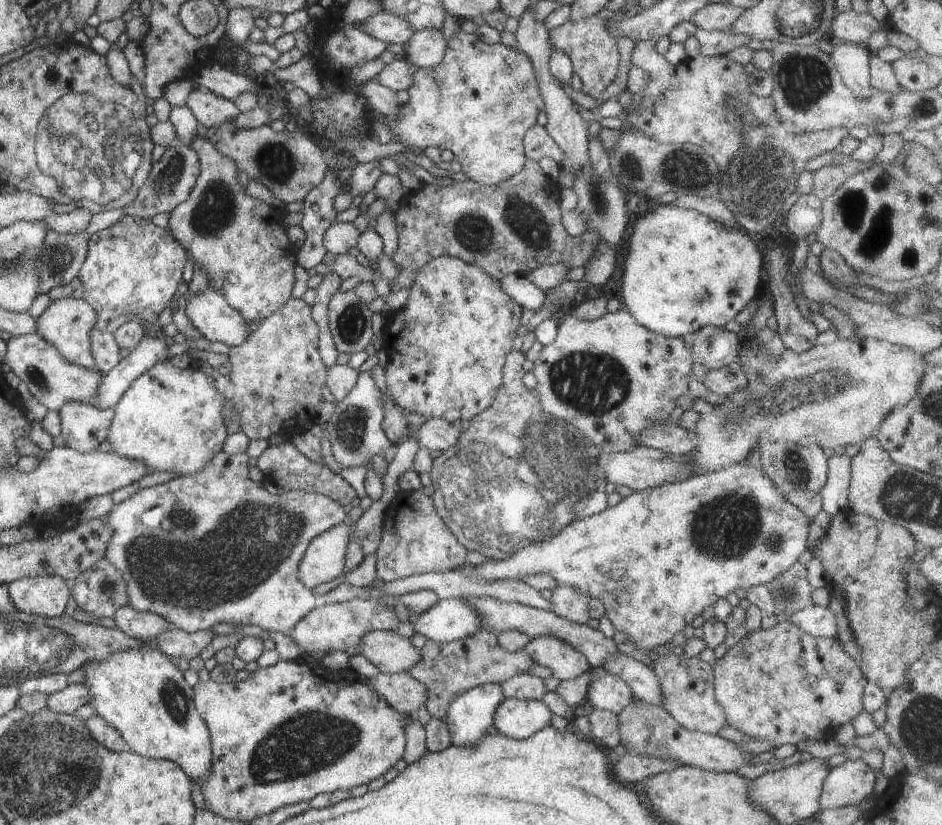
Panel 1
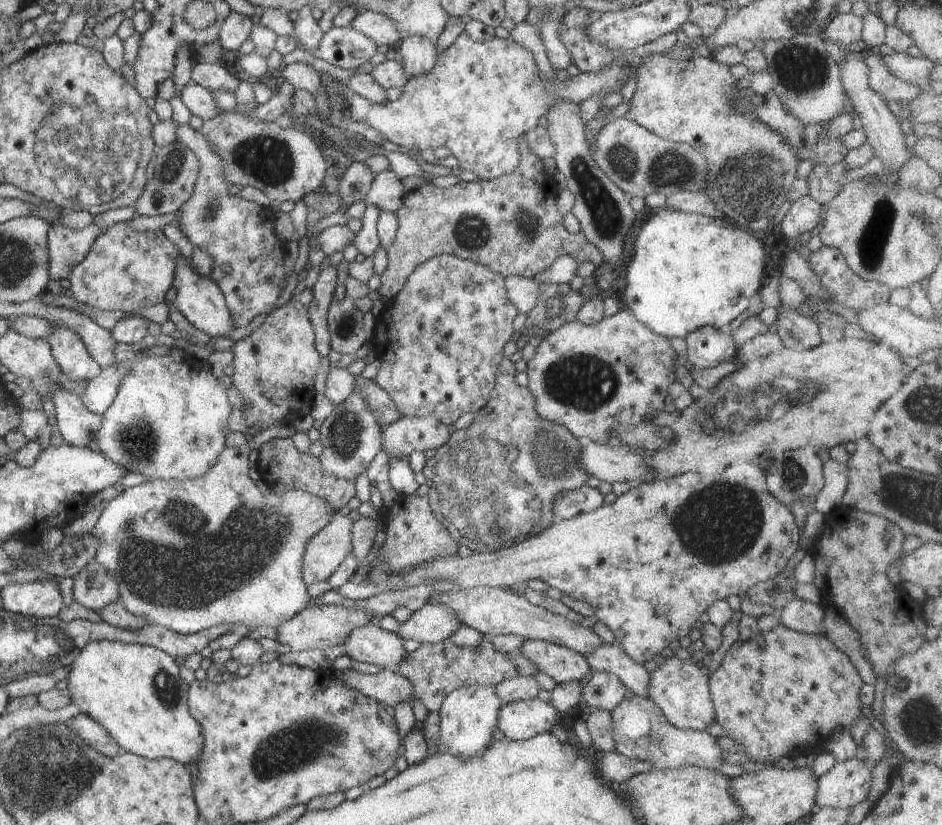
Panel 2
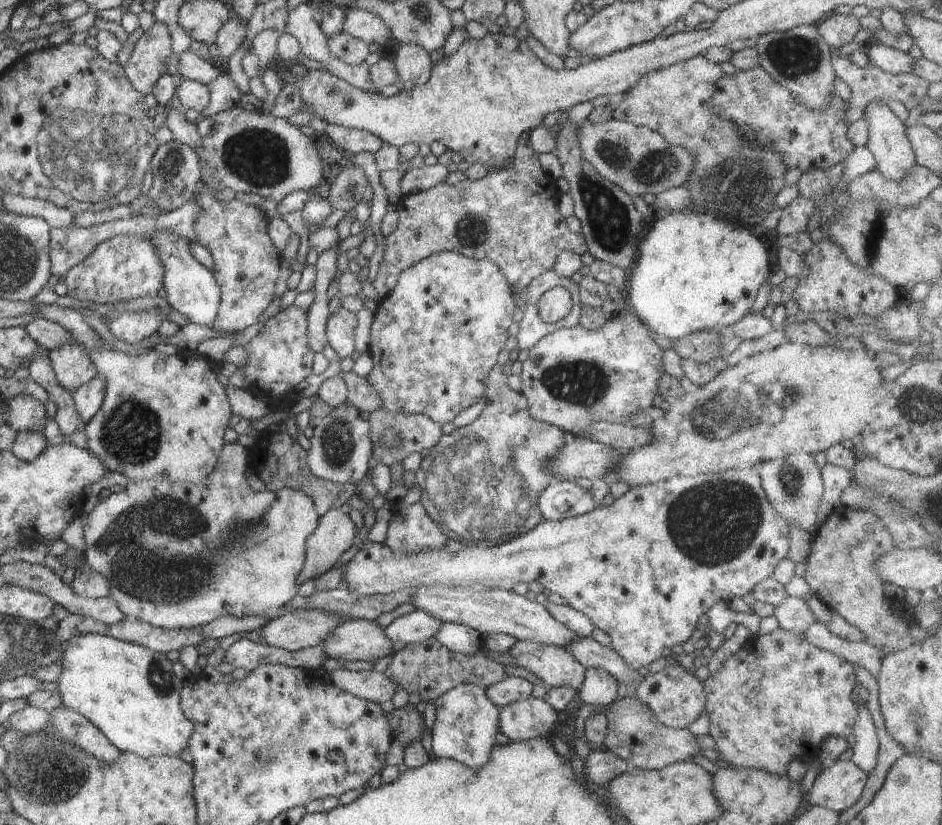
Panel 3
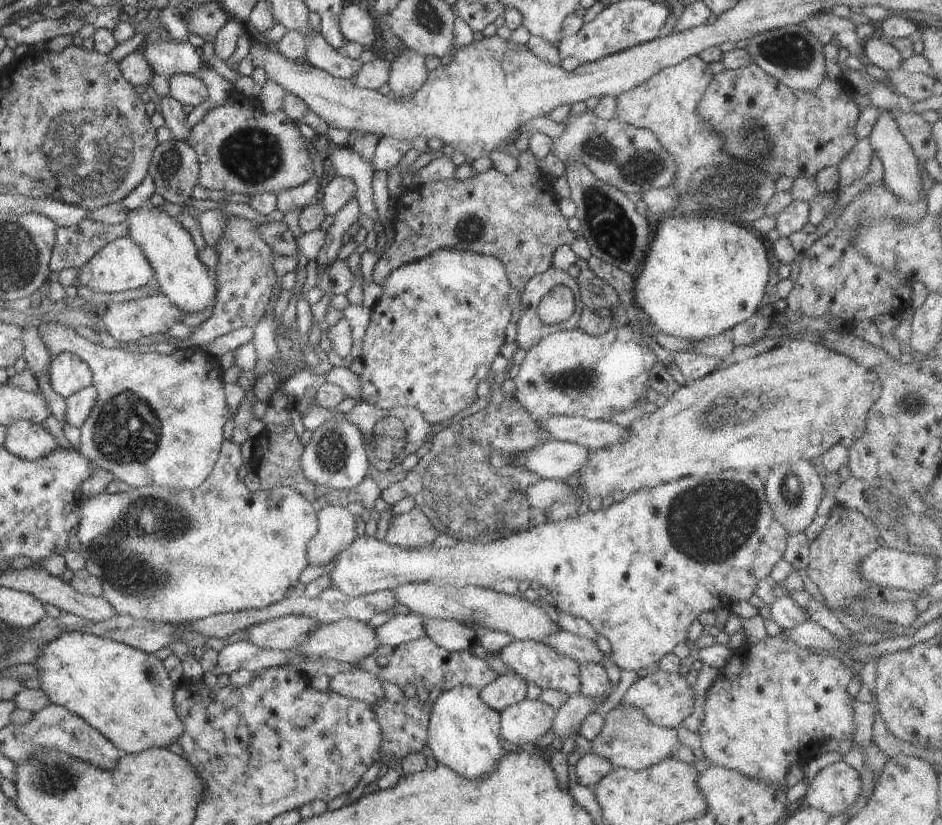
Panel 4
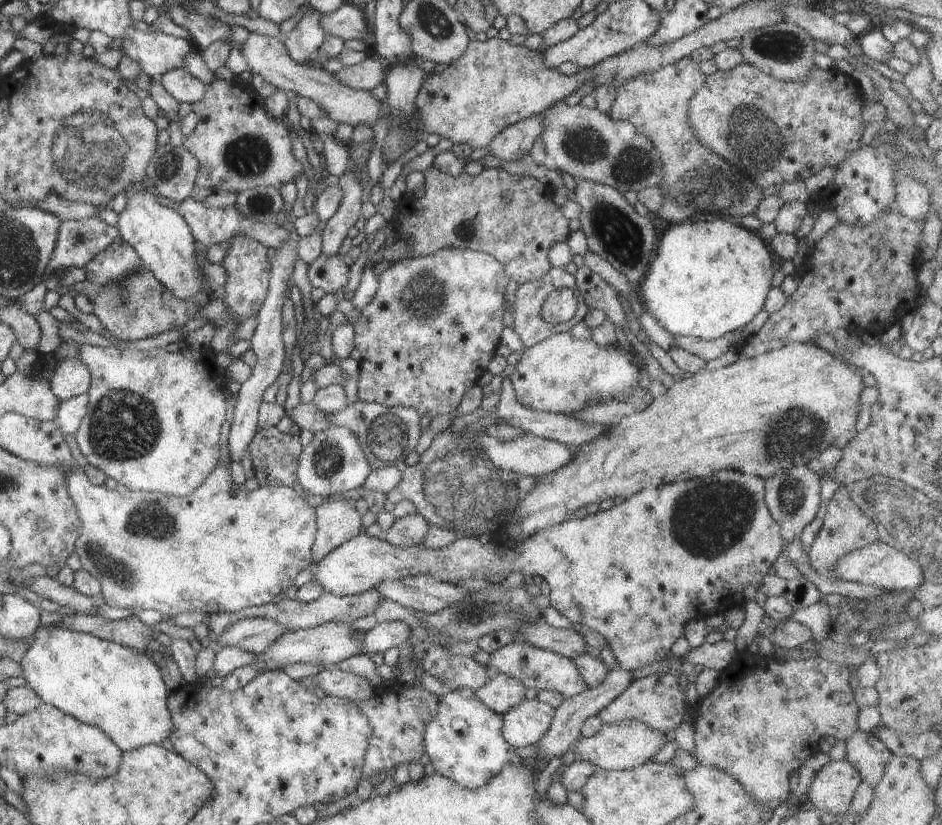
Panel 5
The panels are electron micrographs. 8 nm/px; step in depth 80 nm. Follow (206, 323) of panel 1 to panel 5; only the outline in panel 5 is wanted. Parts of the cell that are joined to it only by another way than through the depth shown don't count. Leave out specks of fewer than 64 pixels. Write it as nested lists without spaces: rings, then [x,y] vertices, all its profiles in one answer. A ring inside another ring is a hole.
[[[143,180],[124,190],[126,208],[118,216],[118,232],[134,248],[141,262],[162,282],[175,298],[186,300],[202,290],[202,276],[196,266],[194,240],[186,220],[164,199],[158,200],[154,189],[145,190]]]

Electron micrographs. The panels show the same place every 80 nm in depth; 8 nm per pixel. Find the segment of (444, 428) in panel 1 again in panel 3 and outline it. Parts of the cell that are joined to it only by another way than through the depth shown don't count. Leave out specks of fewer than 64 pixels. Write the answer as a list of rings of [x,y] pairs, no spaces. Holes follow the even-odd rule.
[[[378,408],[374,412],[362,415],[362,418],[370,426],[372,458],[390,469],[394,464],[402,464],[405,458],[415,452],[421,453],[424,449],[432,449],[443,434],[440,425],[421,413],[389,412],[384,408]]]

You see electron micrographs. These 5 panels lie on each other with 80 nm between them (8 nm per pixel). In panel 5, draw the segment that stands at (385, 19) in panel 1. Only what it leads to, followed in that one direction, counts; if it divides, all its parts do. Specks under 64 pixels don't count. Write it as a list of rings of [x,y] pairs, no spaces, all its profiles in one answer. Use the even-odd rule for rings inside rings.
[[[346,2],[334,14],[320,13],[320,26],[324,34],[332,34],[342,41],[371,40],[371,27],[365,21],[362,7]]]

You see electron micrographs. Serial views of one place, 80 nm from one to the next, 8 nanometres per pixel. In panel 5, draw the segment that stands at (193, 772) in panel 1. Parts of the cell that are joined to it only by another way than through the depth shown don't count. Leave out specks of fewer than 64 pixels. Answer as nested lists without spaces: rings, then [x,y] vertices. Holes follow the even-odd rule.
[[[40,624],[31,635],[32,642],[24,658],[18,662],[22,666],[22,676],[26,686],[38,694],[43,703],[76,718],[89,726],[104,730],[123,752],[130,752],[145,745],[166,745],[168,736],[174,730],[170,712],[167,709],[170,692],[164,678],[167,675],[147,654],[138,654],[128,646],[97,638],[92,634],[70,630],[58,624]]]

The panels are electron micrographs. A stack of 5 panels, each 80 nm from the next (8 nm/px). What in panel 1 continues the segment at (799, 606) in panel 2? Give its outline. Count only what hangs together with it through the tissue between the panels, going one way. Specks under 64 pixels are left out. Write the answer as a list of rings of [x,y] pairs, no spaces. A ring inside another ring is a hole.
[[[810,604],[794,612],[789,621],[810,636],[837,639],[836,618],[828,607]]]

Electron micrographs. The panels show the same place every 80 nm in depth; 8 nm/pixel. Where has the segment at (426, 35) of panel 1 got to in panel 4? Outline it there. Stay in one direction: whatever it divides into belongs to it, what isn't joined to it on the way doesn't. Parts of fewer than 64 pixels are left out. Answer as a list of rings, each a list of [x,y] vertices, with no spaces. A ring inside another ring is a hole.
[[[409,48],[392,60],[387,84],[396,99],[410,98],[422,88],[429,72],[424,61],[424,57]]]

